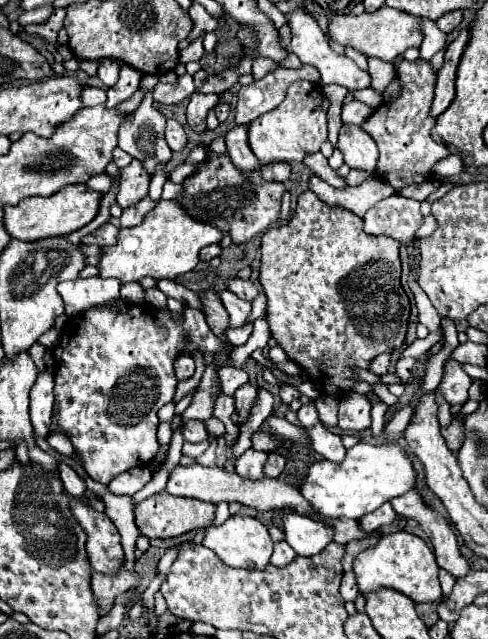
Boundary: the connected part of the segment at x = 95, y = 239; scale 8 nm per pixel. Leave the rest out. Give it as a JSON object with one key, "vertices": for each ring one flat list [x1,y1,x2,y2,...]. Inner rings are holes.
{"vertices":[[102,225,98,231,94,231,94,233,90,233,90,235,86,235,84,239,82,239,82,243,84,245,100,245,100,247,110,247,110,245,116,245,116,241,118,241,118,233,120,233,120,229,118,227,114,227,114,225]]}

